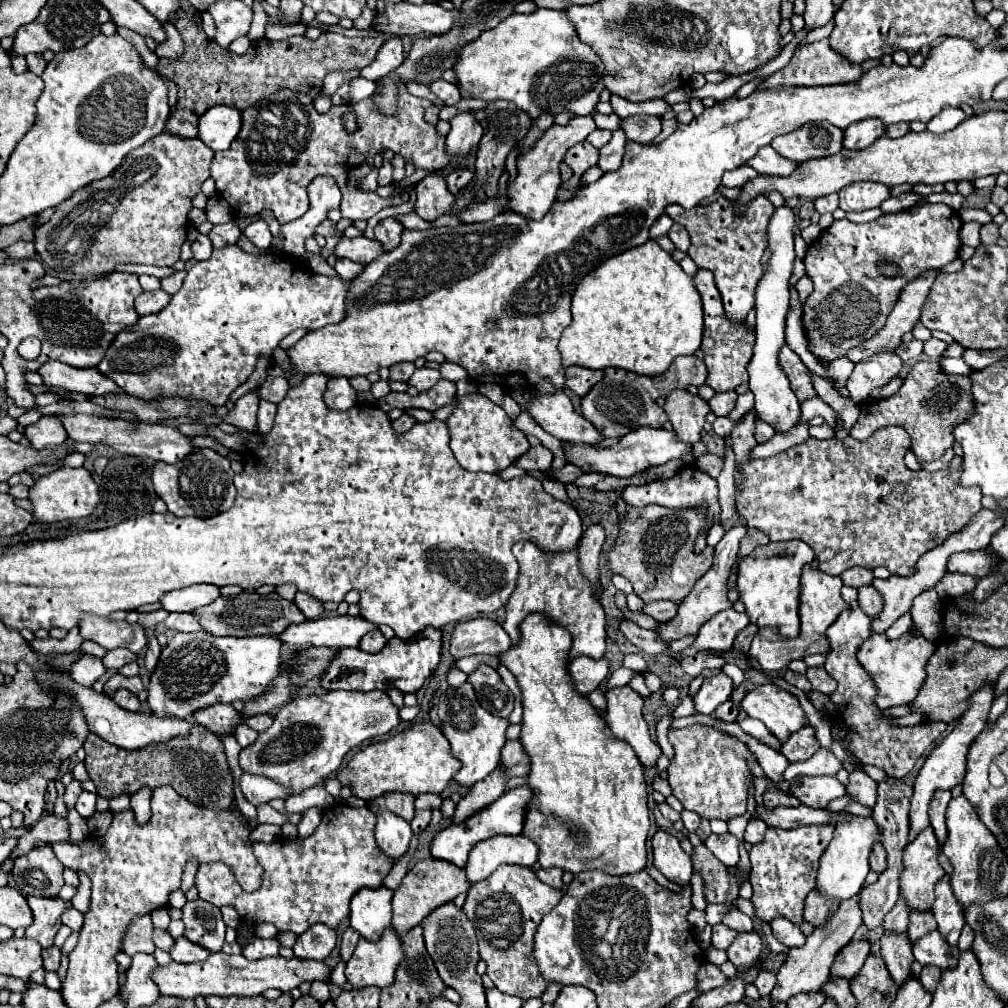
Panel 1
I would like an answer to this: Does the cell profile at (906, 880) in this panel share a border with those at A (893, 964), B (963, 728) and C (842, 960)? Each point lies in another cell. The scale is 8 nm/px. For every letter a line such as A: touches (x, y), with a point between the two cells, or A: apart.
A: apart
B: touches (918, 834)
C: apart

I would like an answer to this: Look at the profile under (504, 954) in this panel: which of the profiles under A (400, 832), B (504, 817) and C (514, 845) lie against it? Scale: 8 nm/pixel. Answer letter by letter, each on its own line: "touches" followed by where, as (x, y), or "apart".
A: apart
B: apart
C: touches (499, 866)

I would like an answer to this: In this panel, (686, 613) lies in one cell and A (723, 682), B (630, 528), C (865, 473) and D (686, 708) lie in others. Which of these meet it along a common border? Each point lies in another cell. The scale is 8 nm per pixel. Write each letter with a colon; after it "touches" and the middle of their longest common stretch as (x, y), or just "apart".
A: apart
B: touches (700, 577)
C: touches (743, 519)
D: apart

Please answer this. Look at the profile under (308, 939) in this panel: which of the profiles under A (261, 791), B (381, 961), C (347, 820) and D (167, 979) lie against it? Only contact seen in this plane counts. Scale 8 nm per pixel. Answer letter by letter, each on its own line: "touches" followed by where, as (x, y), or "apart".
A: apart
B: apart
C: touches (315, 924)
D: touches (308, 959)

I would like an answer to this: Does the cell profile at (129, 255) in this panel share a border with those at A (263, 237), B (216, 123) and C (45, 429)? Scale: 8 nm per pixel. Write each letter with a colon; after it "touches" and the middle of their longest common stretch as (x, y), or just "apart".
A: apart
B: touches (204, 143)
C: apart

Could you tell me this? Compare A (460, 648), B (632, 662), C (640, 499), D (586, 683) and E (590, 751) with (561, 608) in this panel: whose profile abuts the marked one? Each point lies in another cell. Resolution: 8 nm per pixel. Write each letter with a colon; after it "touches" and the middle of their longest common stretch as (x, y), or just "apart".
A: touches (507, 633)
B: apart
C: apart
D: touches (589, 657)
E: touches (553, 623)

